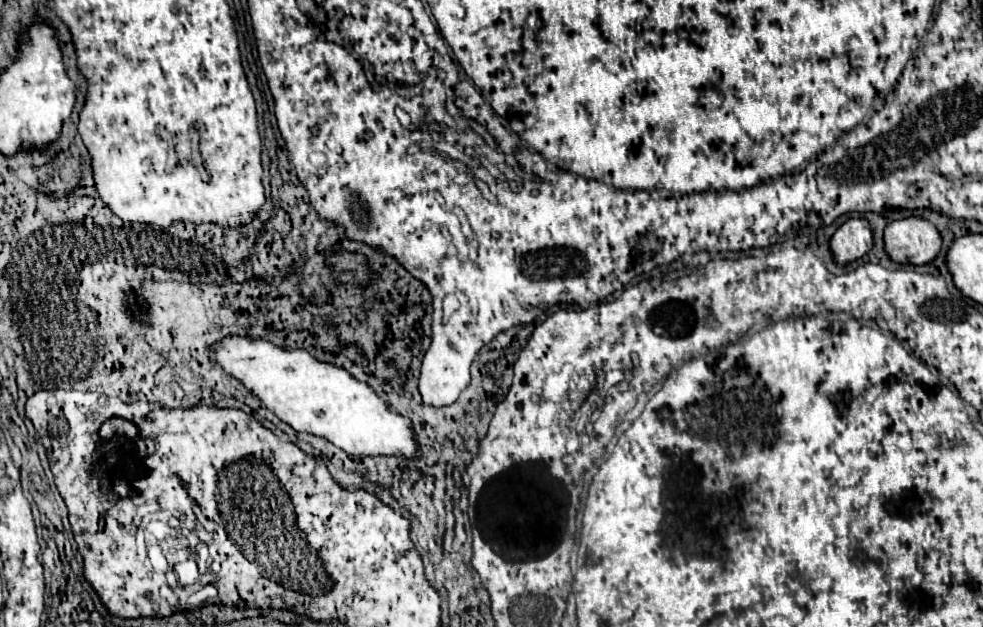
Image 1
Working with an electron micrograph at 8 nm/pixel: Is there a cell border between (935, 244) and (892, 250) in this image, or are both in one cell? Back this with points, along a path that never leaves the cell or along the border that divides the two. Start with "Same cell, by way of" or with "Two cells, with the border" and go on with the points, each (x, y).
Same cell, by way of (914, 247)

